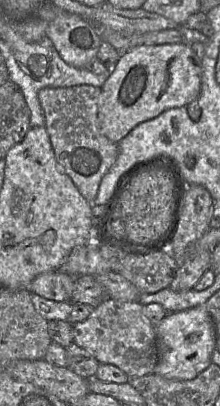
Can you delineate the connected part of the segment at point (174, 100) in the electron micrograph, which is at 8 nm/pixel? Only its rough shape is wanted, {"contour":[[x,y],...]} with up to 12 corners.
{"contour":[[187,44],[138,46],[101,87],[114,143],[198,99]]}

